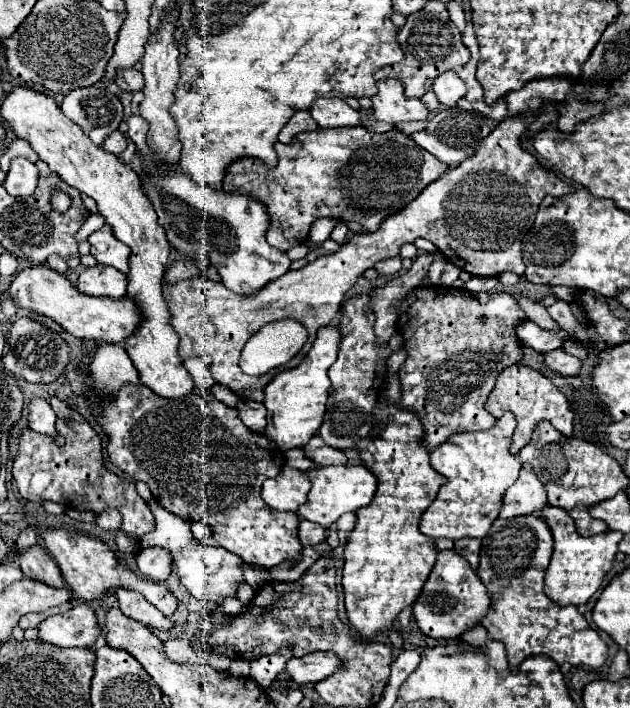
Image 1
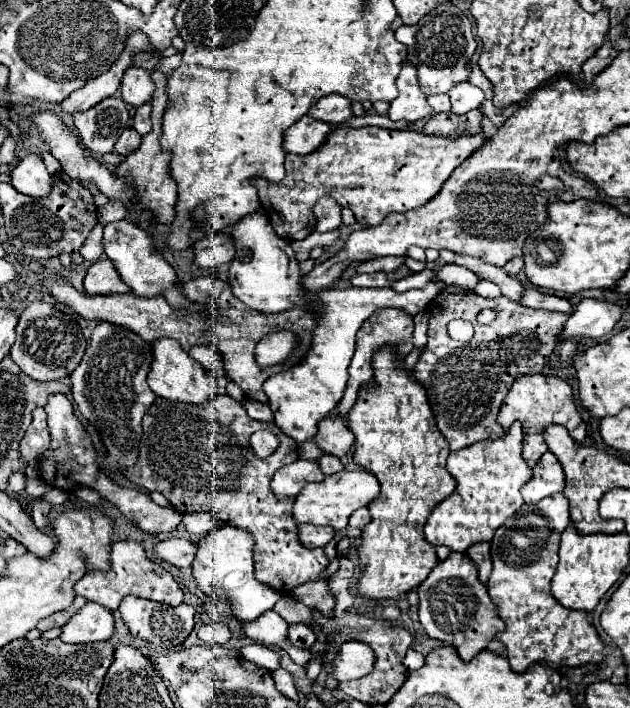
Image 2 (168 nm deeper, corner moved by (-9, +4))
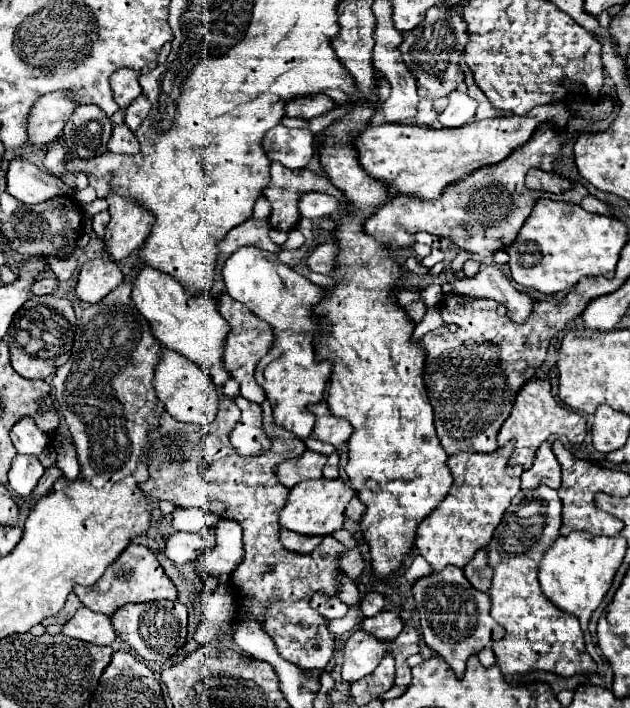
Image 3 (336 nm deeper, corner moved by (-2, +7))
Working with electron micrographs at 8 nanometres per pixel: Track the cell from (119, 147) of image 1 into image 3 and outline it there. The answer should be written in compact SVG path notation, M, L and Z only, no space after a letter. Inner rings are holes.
M117 124L113 128L107 148L109 148L109 152L115 152L115 154L137 154L139 142L137 142L135 134L125 124Z

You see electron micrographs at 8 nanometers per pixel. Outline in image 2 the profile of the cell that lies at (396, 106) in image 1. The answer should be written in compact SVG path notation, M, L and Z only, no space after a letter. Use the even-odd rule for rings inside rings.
M410 61L402 63L402 71L398 75L396 85L398 85L398 97L390 103L390 109L388 109L388 117L392 121L404 119L412 123L432 115L426 95L422 95L422 89L418 87L416 67L412 67Z

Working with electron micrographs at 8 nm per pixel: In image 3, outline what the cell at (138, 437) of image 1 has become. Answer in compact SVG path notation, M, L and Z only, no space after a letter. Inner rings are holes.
M231 398L219 400L217 418L209 426L183 424L163 412L159 426L149 432L149 478L139 484L139 488L147 496L169 500L181 508L203 508L215 516L237 520L245 534L245 560L231 574L231 584L237 596L243 598L243 608L239 606L239 612L251 612L261 622L285 660L297 664L301 670L323 670L333 656L333 636L327 630L327 620L311 610L309 598L315 592L325 592L329 596L337 592L337 556L345 550L345 546L327 535L315 552L295 556L295 552L287 552L279 544L279 512L287 502L289 488L283 488L283 484L275 478L275 466L287 458L301 456L307 448L295 434L273 424L271 406L265 400L263 428L273 440L273 448L261 456L243 458L229 442L233 418L237 418L237 406Z

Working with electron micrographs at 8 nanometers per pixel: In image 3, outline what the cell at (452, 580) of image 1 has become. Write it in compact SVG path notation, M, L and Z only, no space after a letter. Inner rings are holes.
M447 566L443 572L433 572L415 580L413 598L417 604L425 644L441 654L457 676L463 676L465 662L471 654L477 654L481 648L491 646L495 640L505 636L503 628L489 616L489 596L475 590L461 568Z

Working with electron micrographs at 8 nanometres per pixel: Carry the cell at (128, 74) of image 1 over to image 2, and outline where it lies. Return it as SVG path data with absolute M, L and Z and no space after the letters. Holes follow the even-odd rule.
M130 65L122 77L122 85L120 85L120 95L128 105L140 107L142 103L148 103L154 95L154 81L150 77L148 69Z

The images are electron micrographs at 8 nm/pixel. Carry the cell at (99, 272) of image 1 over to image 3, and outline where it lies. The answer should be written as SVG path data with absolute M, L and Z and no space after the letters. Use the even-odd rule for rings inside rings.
M93 258L81 266L77 296L83 302L97 304L109 292L113 292L119 284L123 284L123 272L109 258Z

